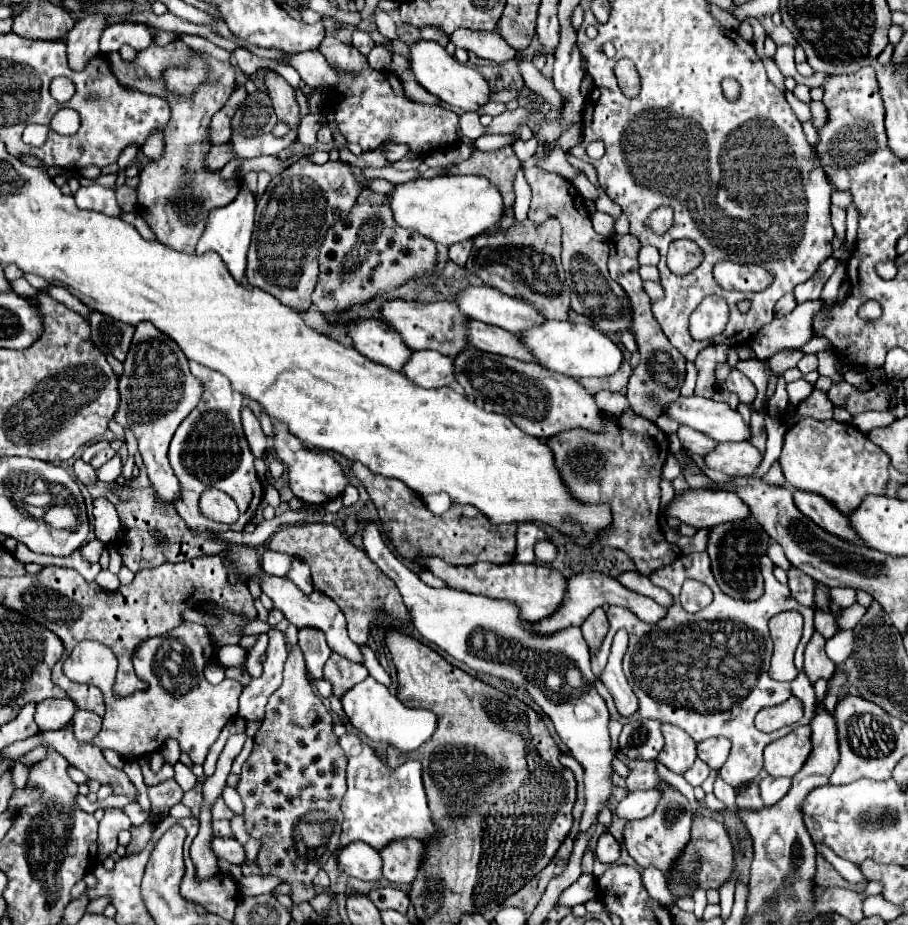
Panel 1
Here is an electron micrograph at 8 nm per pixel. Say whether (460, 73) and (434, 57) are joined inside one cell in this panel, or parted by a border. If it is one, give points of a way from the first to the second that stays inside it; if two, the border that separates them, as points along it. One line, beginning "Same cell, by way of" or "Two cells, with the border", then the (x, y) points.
Same cell, by way of (446, 64)

